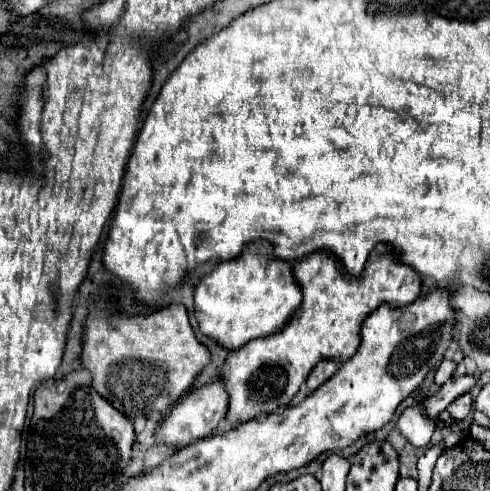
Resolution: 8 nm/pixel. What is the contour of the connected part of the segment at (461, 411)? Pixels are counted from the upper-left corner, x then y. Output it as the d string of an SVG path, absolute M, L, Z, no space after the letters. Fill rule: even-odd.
M464 394L464 396L456 398L456 400L450 404L450 408L448 408L450 416L452 416L456 422L468 418L470 410L472 410L472 396L470 396L470 394Z

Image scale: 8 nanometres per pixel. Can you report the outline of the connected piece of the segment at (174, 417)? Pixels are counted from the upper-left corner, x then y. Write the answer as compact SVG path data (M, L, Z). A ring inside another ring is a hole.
M216 380L212 384L206 384L198 390L192 390L186 396L182 396L180 402L174 404L174 408L160 420L160 424L156 428L156 442L160 446L168 446L168 448L184 448L200 438L210 436L216 430L218 422L226 416L226 412L228 412L228 394L226 394L222 382Z

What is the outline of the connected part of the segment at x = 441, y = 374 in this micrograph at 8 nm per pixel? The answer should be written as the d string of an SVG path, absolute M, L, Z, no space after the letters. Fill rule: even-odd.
M444 360L444 362L438 366L438 370L436 370L434 382L442 386L446 380L450 380L450 378L452 378L454 370L456 370L456 362L452 362L452 360Z

